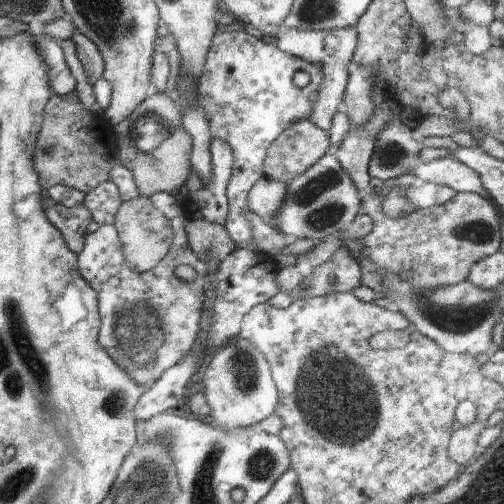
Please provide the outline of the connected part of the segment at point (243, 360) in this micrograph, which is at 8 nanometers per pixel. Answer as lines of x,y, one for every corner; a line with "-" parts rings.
238,336
208,357
202,377
205,397
211,408
212,424
223,429
256,426
275,411
279,394
264,355
249,341

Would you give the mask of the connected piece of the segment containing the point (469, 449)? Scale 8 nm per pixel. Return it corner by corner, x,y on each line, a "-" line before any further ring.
476,420
466,428
453,431
447,446
449,459
460,468
472,462
474,456
479,454
478,450
476,450
479,446
478,436
482,434
482,430
486,427
488,427
486,422

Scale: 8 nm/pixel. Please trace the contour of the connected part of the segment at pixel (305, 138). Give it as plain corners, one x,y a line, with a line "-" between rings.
308,119
297,120
290,123
286,130
268,147
266,158
263,162
263,174
269,179
289,183
305,170
308,170
315,162
322,158
330,146
328,134

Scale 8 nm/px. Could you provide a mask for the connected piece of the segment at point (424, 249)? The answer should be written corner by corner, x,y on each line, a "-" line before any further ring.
374,191
362,194
362,208
373,220
373,229
361,241
363,248
358,262
361,284
375,290
380,296
384,291
386,273
394,273
403,281
411,282
417,289
435,289
469,278
471,266
500,251
500,219
494,206
476,193
456,193
450,200
425,209
416,209
409,215
390,218
384,214
383,197

